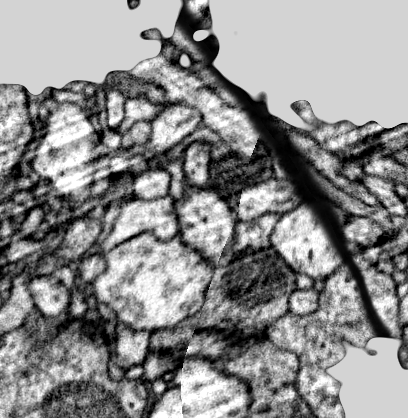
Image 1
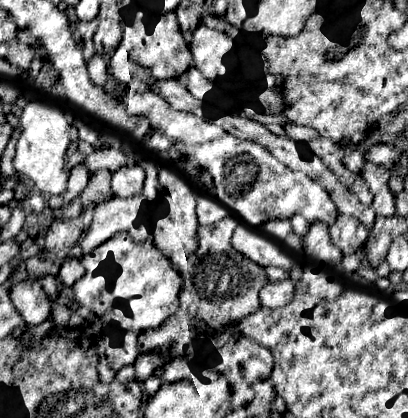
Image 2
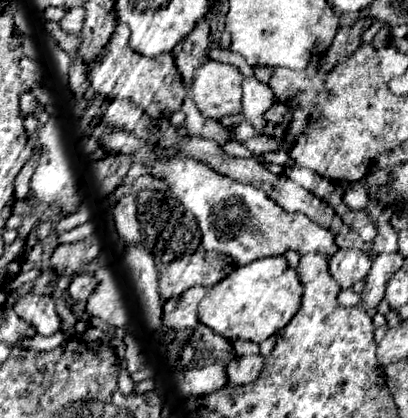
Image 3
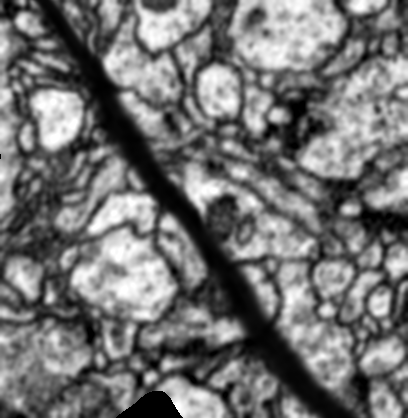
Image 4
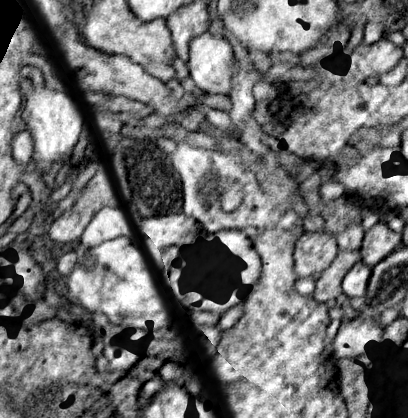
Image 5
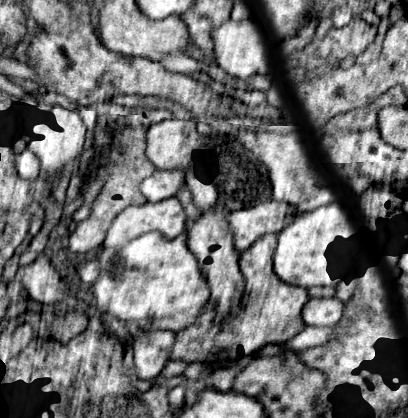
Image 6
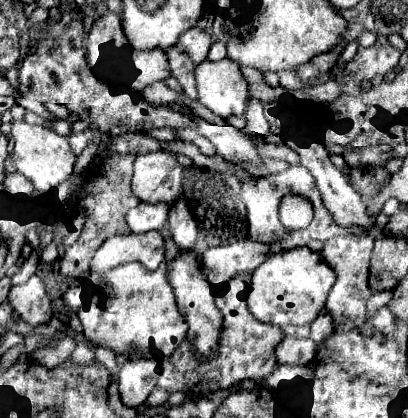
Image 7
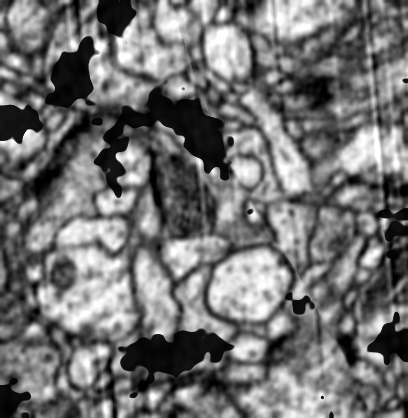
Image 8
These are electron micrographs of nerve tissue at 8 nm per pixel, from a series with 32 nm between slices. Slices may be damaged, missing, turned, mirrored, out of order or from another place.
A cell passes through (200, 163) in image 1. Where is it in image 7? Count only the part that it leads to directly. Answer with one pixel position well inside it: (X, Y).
(183, 227)

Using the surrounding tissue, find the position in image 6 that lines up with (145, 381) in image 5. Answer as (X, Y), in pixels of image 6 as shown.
(173, 386)

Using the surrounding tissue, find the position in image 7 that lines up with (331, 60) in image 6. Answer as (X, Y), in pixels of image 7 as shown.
(359, 78)

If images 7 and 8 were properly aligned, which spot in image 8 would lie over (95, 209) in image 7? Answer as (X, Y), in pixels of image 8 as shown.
(63, 188)

